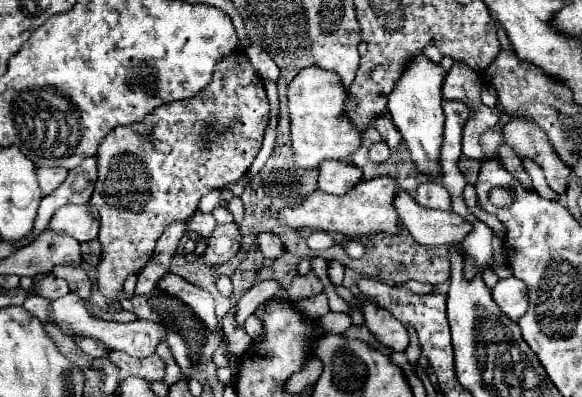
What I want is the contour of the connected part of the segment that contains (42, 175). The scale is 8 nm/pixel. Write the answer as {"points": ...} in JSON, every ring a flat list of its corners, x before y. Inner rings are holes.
{"points":[[38,169,38,181,40,181,42,193,48,195,54,189,58,189,64,183,66,175,68,175,66,169]]}

